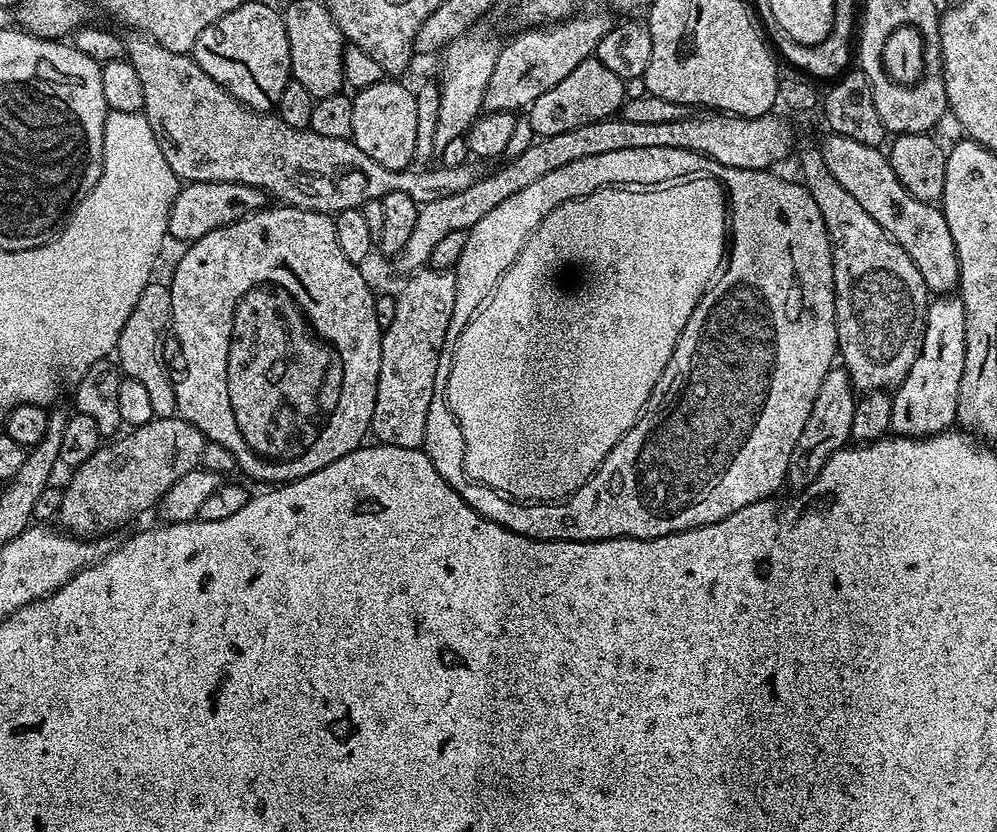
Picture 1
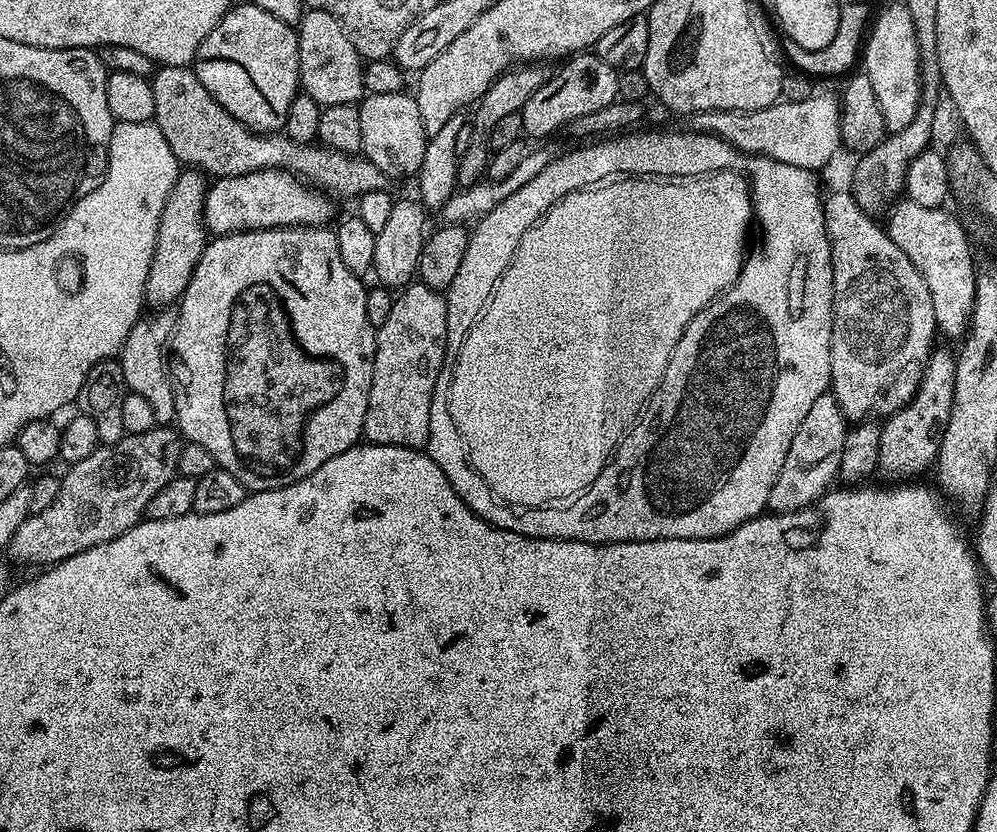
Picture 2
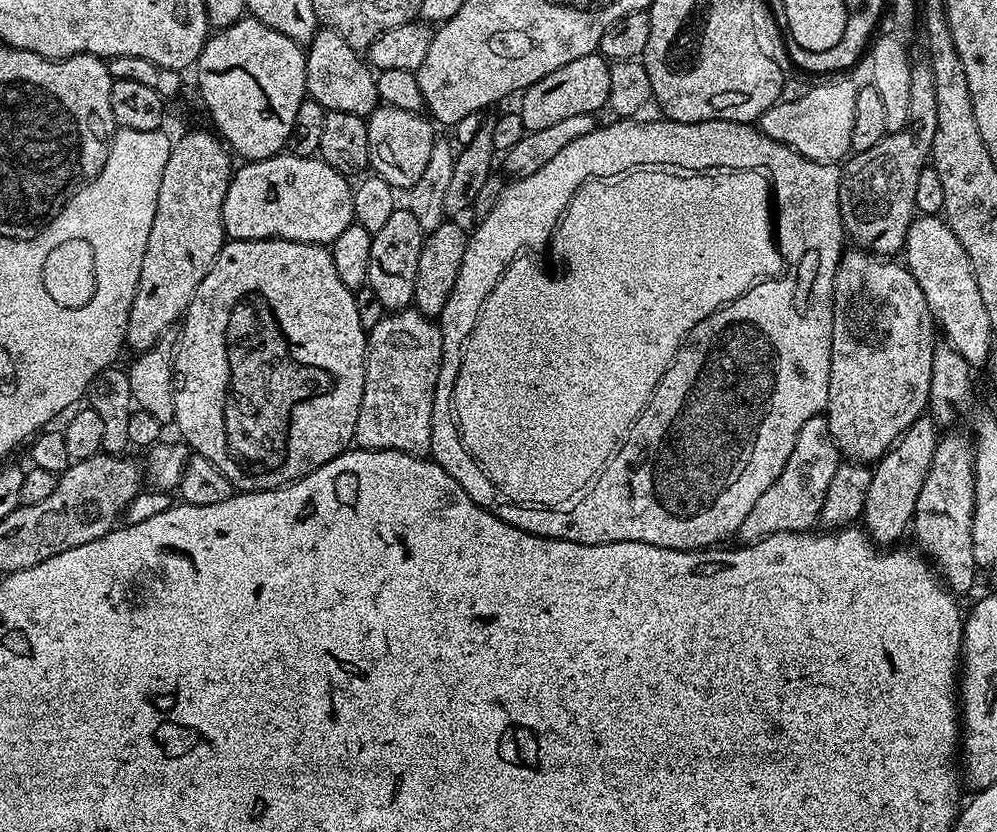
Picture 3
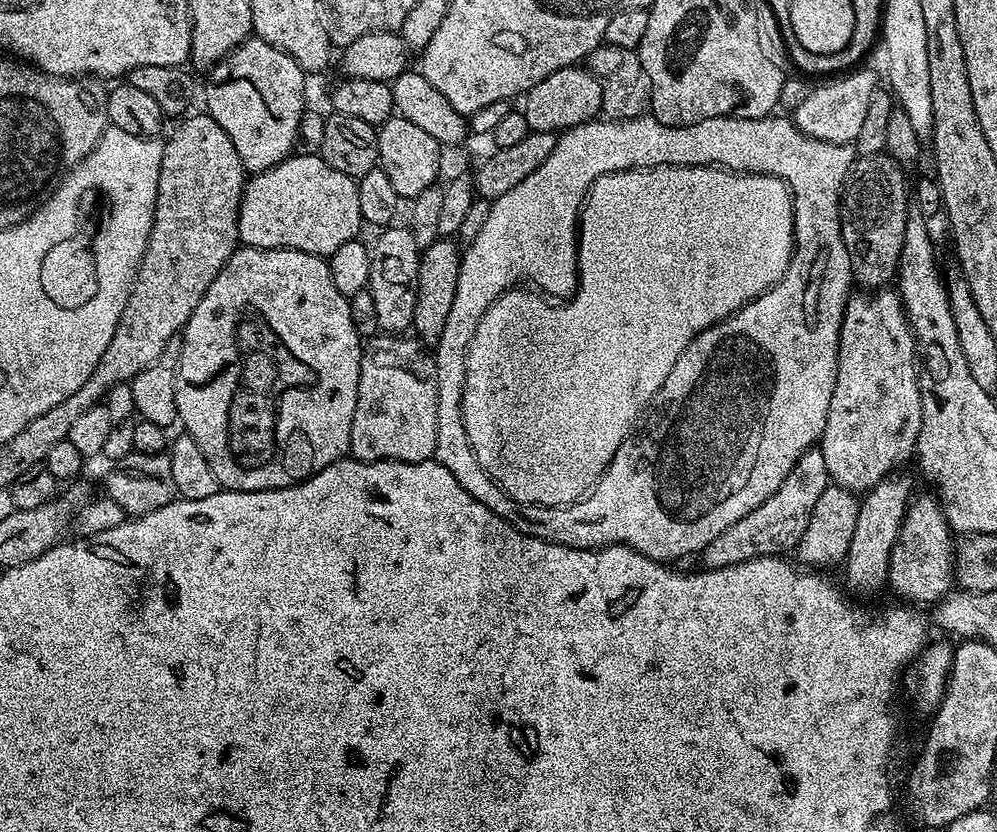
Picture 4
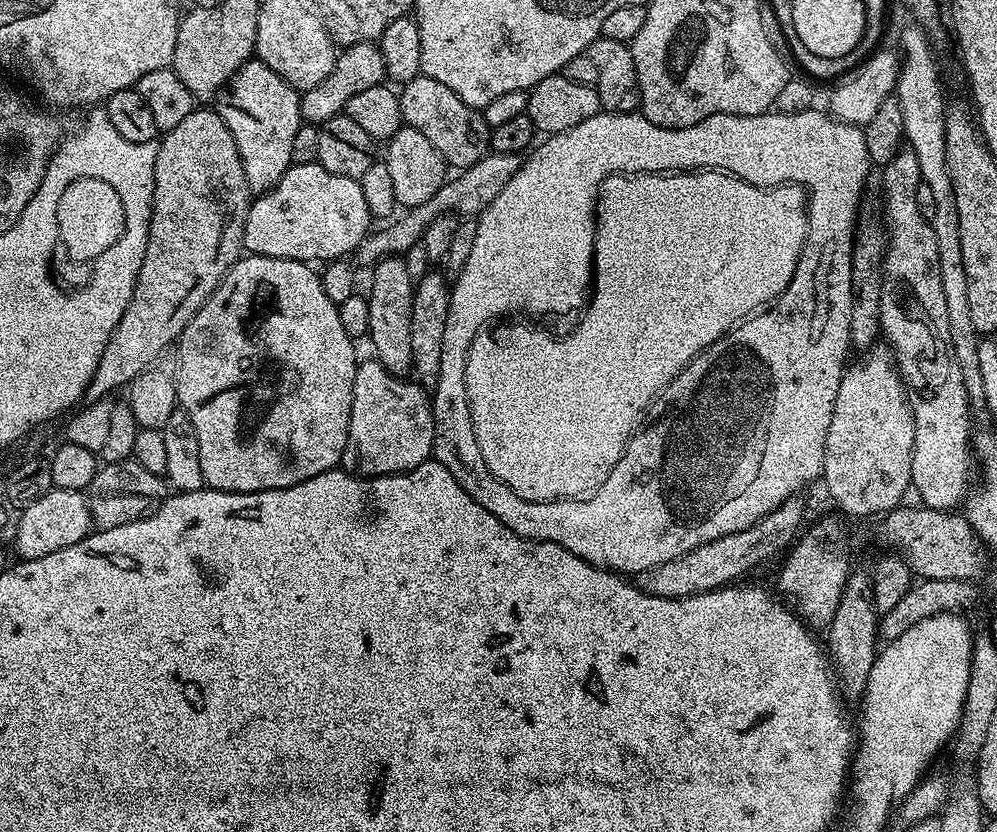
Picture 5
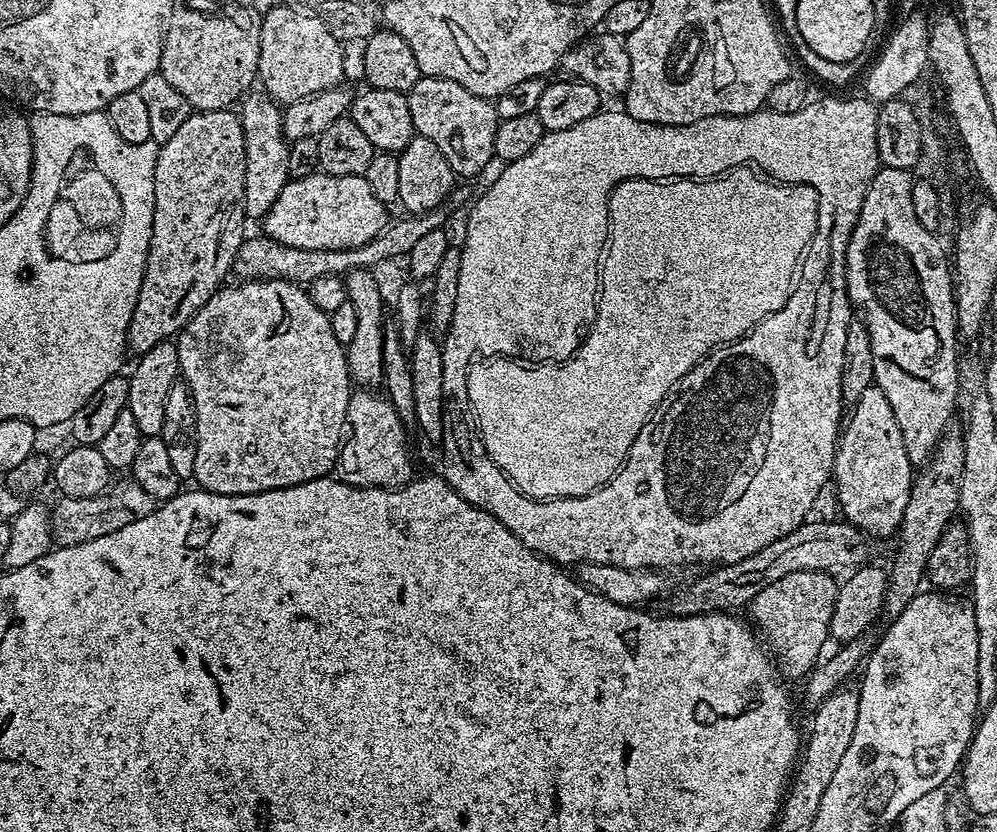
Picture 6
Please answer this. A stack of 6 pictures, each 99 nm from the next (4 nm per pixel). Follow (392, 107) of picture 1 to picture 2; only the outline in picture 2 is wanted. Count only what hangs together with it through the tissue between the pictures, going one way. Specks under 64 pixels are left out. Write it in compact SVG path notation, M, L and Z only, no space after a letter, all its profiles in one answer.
M407 91L390 94L368 94L359 101L362 118L362 155L382 174L389 178L395 176L415 177L422 166L422 154L426 154L429 135L422 126L422 114L418 114L415 95Z

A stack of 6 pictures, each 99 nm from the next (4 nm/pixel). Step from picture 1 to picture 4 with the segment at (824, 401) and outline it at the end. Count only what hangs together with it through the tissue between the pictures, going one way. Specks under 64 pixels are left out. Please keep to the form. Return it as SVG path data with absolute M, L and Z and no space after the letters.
M813 446L802 454L802 458L798 458L794 470L786 474L786 482L782 482L782 486L778 486L778 490L774 490L774 494L770 494L770 498L766 498L762 506L758 506L758 510L750 510L746 518L738 518L738 522L734 522L730 530L722 530L722 534L718 534L714 542L704 547L703 567L734 566L750 558L791 553L806 531L806 522L810 522L810 514L818 498L822 498L822 490L826 490L829 483L826 458L820 453L819 447Z

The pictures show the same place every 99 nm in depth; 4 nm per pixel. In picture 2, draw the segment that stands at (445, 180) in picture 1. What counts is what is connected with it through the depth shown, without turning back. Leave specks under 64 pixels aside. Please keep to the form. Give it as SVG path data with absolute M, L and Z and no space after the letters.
M160 66L153 71L150 79L154 90L154 123L158 126L158 130L162 130L162 138L166 138L166 142L181 165L191 166L212 178L237 176L267 168L280 168L284 172L297 176L304 183L311 184L313 188L320 189L329 197L341 196L344 200L350 199L349 201L359 198L362 194L370 194L370 190L385 190L389 187L389 177L384 176L382 170L378 170L378 166L374 166L374 162L370 162L362 154L339 152L333 148L325 148L316 142L299 144L283 134L251 132L245 124L234 119L213 98L210 90L202 86L202 82L198 82L195 71L191 67Z

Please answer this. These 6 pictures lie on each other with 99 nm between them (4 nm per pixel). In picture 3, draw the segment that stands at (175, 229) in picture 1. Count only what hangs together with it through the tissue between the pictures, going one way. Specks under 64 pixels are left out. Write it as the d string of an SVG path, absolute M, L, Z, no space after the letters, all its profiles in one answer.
M281 154L241 163L232 173L232 181L226 190L226 202L222 202L225 237L228 240L289 240L330 246L342 230L354 223L352 190L349 177L316 156Z

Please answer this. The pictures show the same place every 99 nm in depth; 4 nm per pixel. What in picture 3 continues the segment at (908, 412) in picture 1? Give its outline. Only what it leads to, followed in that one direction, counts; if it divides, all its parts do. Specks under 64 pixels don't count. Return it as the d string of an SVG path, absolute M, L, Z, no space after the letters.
M931 415L919 416L896 439L891 450L875 461L870 478L870 490L866 490L866 506L862 527L872 543L877 546L896 546L901 543L904 531L909 531L912 515L918 506L918 494L930 474L930 462L934 462L934 450L938 439L937 421Z

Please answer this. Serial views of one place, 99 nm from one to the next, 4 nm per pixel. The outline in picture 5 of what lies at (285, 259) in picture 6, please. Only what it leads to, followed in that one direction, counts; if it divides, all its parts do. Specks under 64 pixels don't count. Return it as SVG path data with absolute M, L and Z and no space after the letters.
M492 152L484 155L481 160L474 162L474 166L456 174L453 180L452 177L445 179L444 185L438 190L438 194L434 194L434 198L430 198L430 202L422 202L422 206L401 211L391 222L380 226L377 232L376 229L369 231L355 250L354 260L357 260L355 263L375 266L388 256L403 257L415 244L423 241L426 226L430 226L430 222L434 222L434 218L439 216L455 214L460 218L479 217L480 213L486 210L486 206L490 206L490 202L494 202L494 198L498 198L498 194L506 190L506 182L510 182L510 178L518 174L521 163L521 157L517 154Z

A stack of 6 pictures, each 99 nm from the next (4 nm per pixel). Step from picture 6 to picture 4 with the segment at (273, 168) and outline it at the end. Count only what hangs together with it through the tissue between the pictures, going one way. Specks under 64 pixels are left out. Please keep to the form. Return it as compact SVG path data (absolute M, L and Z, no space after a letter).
M249 38L235 48L229 56L224 56L214 65L214 67L207 69L206 76L208 81L204 84L204 104L207 115L214 118L214 122L218 122L218 126L222 126L222 130L226 130L226 134L230 134L230 142L234 142L234 150L238 150L238 158L242 162L245 173L255 174L258 172L265 172L274 166L278 166L283 160L288 159L292 152L292 143L294 142L294 130L298 130L298 118L302 118L302 114L306 111L306 104L304 104L304 79L306 73L304 69L300 68L296 62L288 54L282 50L278 50L274 46L270 46L266 42L255 38Z

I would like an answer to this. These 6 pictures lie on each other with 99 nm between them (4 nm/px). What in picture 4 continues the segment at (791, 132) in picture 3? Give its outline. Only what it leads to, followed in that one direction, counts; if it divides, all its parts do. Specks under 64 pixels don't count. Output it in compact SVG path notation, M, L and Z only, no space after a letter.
M857 67L847 74L828 78L825 84L816 84L812 92L794 110L794 123L810 138L835 144L852 144L858 138L858 130L862 130L862 122L866 118L866 110L870 106L870 94L878 87L878 80L870 69Z

